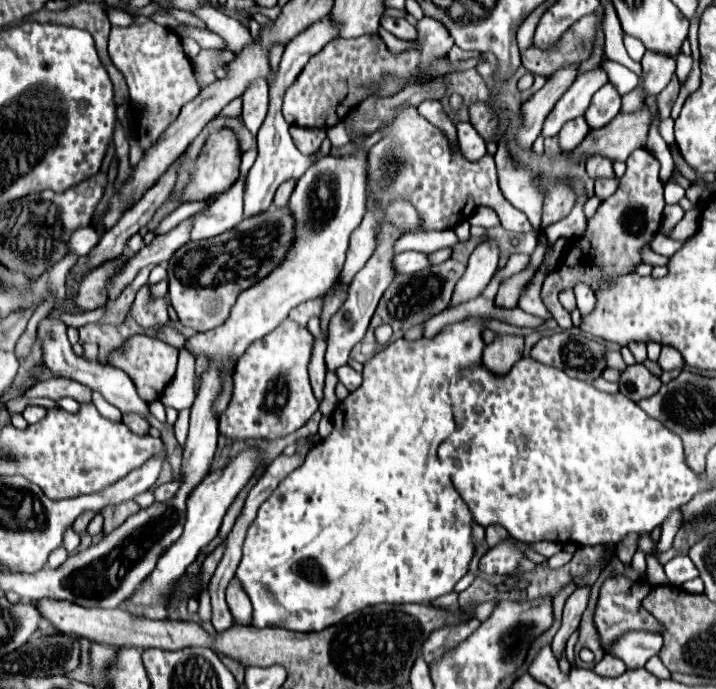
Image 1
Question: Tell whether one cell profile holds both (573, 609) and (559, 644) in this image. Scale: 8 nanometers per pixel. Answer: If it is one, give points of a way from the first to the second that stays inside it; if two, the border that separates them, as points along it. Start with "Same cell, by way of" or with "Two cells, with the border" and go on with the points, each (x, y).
Same cell, by way of (566, 627)

